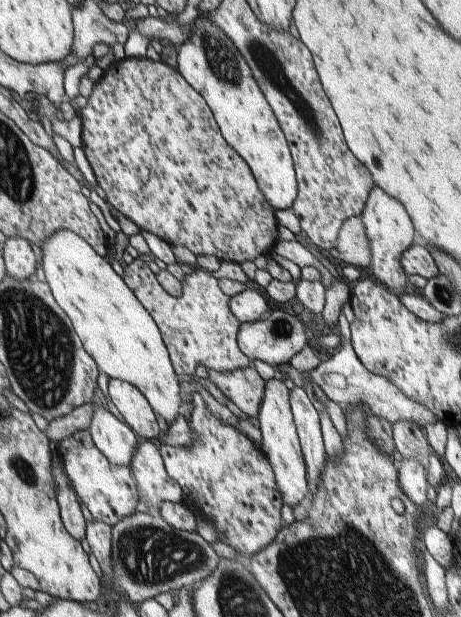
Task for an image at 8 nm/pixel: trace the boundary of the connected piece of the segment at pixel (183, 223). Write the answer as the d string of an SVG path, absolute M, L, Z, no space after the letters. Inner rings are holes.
M147 57L141 59L123 58L118 62L111 62L104 75L97 81L93 93L87 99L88 103L82 109L82 141L85 155L94 171L98 185L107 194L108 205L113 206L117 213L129 218L137 227L143 231L149 231L163 239L166 243L183 245L195 256L215 255L219 262L255 261L259 255L267 253L275 245L277 239L277 219L275 209L267 205L264 193L257 187L255 176L248 163L233 149L221 135L220 127L216 123L212 109L209 108L207 100L171 65L161 60L153 61Z

